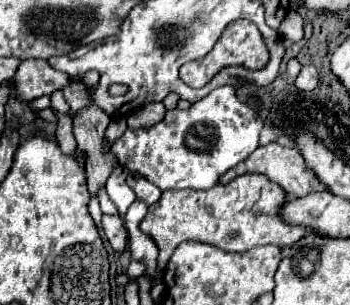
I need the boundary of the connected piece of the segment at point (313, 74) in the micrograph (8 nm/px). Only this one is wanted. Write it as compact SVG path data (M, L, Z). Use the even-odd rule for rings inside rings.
M305 65L295 79L295 87L299 91L311 91L317 87L317 83L319 83L319 71L313 65Z

